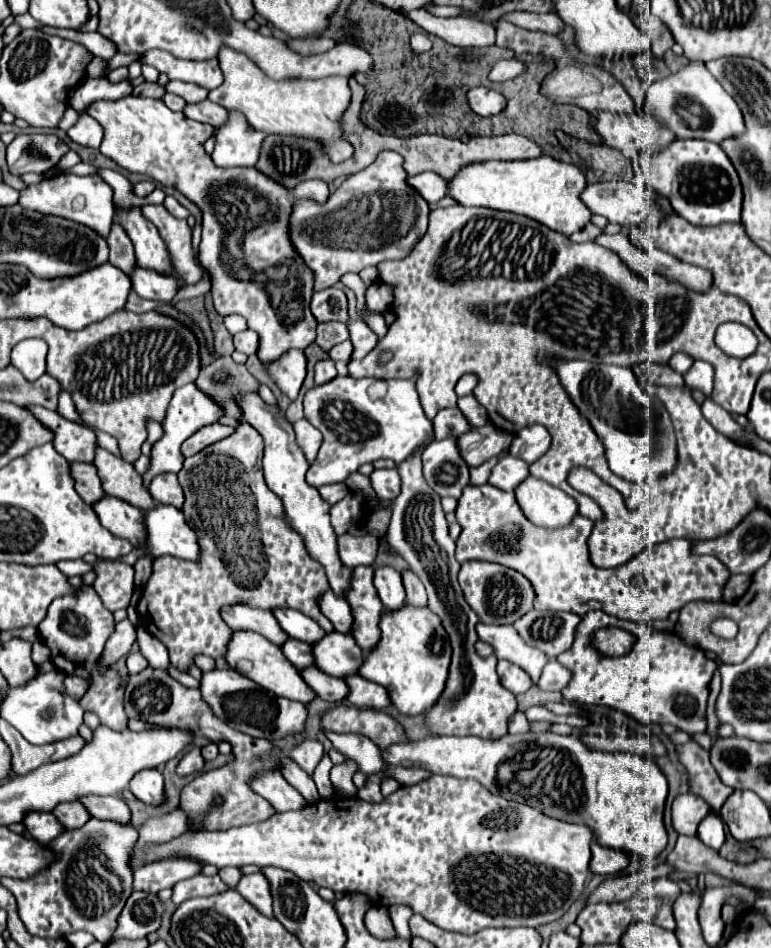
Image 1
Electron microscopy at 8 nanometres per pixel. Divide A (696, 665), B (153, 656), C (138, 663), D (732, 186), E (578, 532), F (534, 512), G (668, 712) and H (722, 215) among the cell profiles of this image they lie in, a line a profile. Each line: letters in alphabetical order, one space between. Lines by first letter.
A G
B
C
D H
E
F

